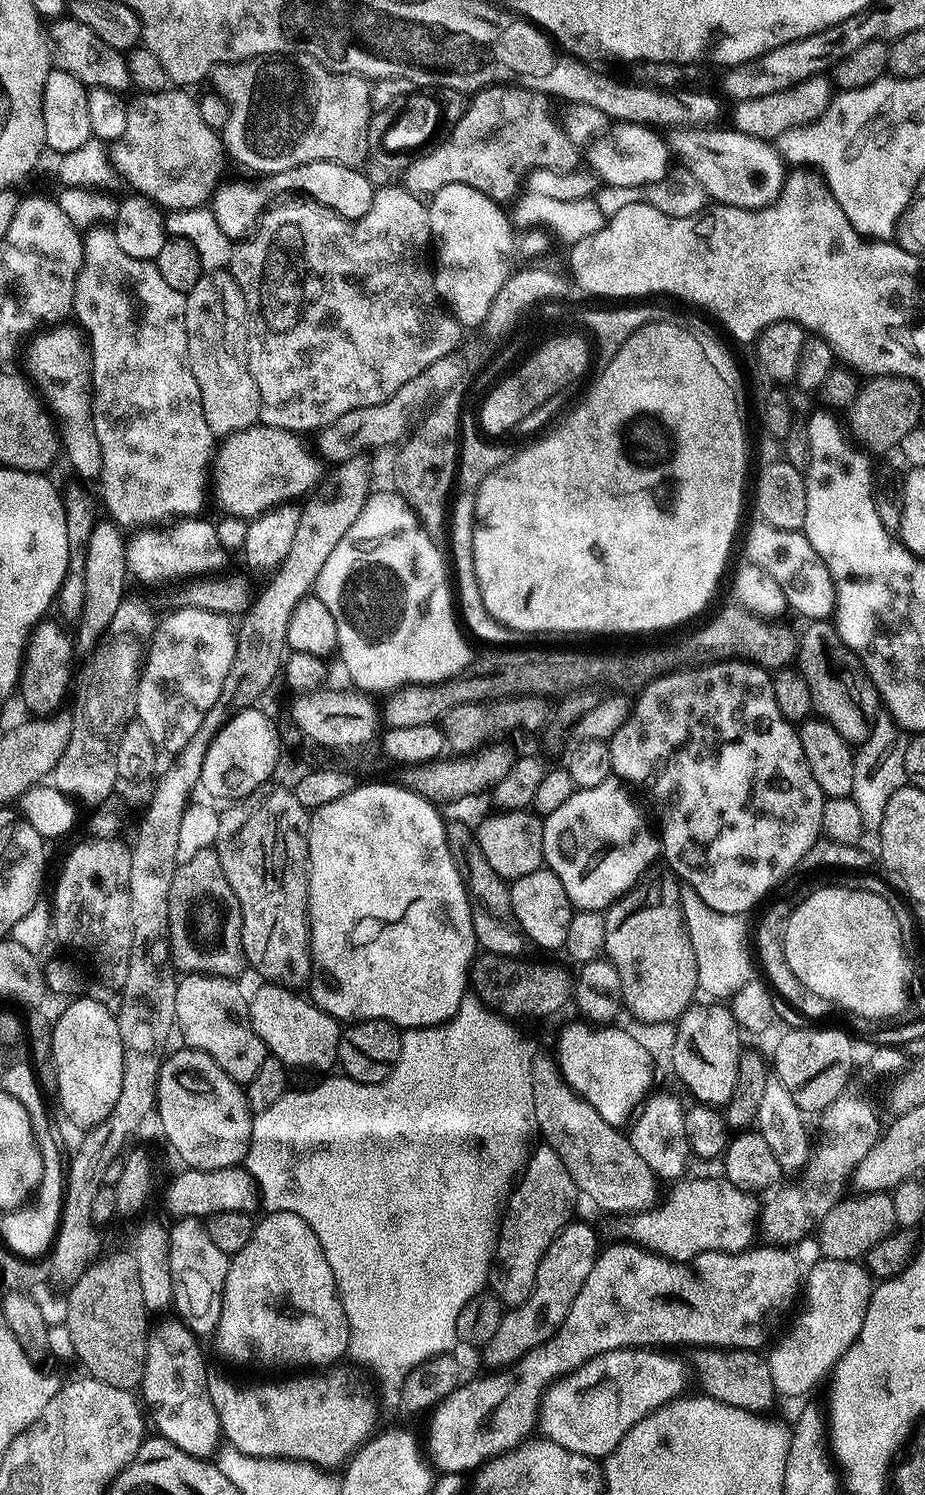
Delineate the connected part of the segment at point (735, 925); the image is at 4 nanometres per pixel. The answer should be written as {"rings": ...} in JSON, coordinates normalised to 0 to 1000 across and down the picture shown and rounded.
{"rings":[[[739,593],[735,595],[735,608],[739,610],[739,619],[746,625],[746,630],[750,633],[750,641],[755,646],[755,661],[765,668],[790,668],[806,657],[815,653],[815,637],[811,633],[811,621],[803,618],[800,613],[781,611],[776,609],[768,609],[749,594]]]}

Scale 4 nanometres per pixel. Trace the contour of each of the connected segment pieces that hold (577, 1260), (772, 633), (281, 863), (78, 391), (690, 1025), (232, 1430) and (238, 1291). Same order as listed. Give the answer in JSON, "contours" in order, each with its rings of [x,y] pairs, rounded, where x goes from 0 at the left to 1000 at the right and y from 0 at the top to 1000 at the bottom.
{"contours":[[[[619,817],[603,825],[599,831],[595,831],[595,836],[586,841],[586,847],[582,847],[582,855],[573,868],[569,868],[569,871],[559,875],[546,877],[534,895],[523,900],[521,906],[529,916],[552,916],[569,905],[597,894],[603,887],[608,887],[612,879],[616,879],[616,874],[634,858],[634,852],[642,849],[642,844],[650,837],[651,831],[636,819]]],[[[790,405],[791,407],[783,407],[766,417],[761,417],[754,421],[749,425],[741,427],[736,431],[731,431],[728,433],[705,433],[702,436],[679,436],[674,439],[670,436],[604,436],[601,433],[566,433],[568,432],[549,432],[544,435],[528,435],[524,439],[516,438],[510,443],[497,450],[496,452],[489,452],[484,455],[475,455],[471,458],[439,458],[435,460],[426,460],[423,464],[414,466],[415,474],[413,471],[413,484],[416,488],[429,487],[430,486],[461,486],[462,484],[471,484],[479,482],[480,478],[486,475],[491,475],[491,472],[504,472],[505,471],[531,471],[533,468],[551,468],[555,466],[582,466],[585,467],[609,467],[616,466],[619,463],[634,462],[636,461],[645,462],[665,462],[670,464],[688,464],[693,460],[697,460],[704,455],[709,455],[714,452],[721,452],[723,449],[736,449],[741,445],[760,445],[763,444],[777,444],[784,441],[806,441],[810,444],[817,444],[822,447],[831,448],[842,448],[853,446],[859,442],[861,435],[863,433],[863,425],[858,422],[855,423],[850,418],[843,417],[848,416],[834,416],[825,413],[816,412],[813,409],[808,409],[805,407],[799,405]]],[[[299,523],[284,524],[279,528],[275,528],[261,535],[248,537],[246,541],[238,543],[236,550],[236,561],[231,565],[236,571],[236,577],[240,577],[240,585],[244,585],[244,590],[249,590],[249,595],[259,604],[259,608],[264,612],[262,617],[262,633],[264,633],[264,641],[269,648],[274,647],[279,652],[285,653],[286,656],[305,658],[309,661],[324,662],[334,658],[337,652],[337,635],[333,628],[333,546],[335,543],[322,536],[319,529],[315,526],[306,527]]],[[[74,215],[49,219],[29,228],[24,241],[25,238],[25,248],[58,279],[68,302],[74,302],[79,314],[103,322],[110,314],[110,298],[106,298],[99,282],[99,233],[90,221]]],[[[778,670],[749,671],[735,679],[731,688],[731,696],[726,698],[726,714],[731,720],[744,727],[749,736],[771,740],[786,739],[794,732],[794,721],[798,721],[798,708],[801,688],[796,687],[790,674]]],[[[320,919],[317,923],[303,923],[299,926],[268,926],[263,928],[259,926],[250,926],[242,920],[226,920],[225,932],[227,938],[231,938],[231,943],[236,946],[236,951],[241,963],[250,968],[255,969],[263,974],[283,974],[286,975],[310,975],[314,977],[328,977],[332,979],[347,981],[352,983],[361,982],[361,979],[371,980],[384,972],[390,966],[395,965],[403,960],[402,955],[406,953],[406,942],[402,940],[402,936],[398,934],[392,934],[389,931],[384,931],[374,924],[368,920],[350,920],[355,919]]],[[[290,811],[286,813],[286,816],[283,815],[277,816],[277,822],[275,825],[270,825],[270,831],[266,833],[262,833],[262,836],[257,836],[254,840],[250,841],[246,852],[244,852],[244,860],[240,866],[240,882],[236,882],[236,887],[231,892],[231,897],[234,896],[234,902],[246,910],[252,910],[255,912],[277,912],[282,910],[290,915],[320,915],[316,916],[350,916],[354,912],[359,912],[362,910],[373,909],[376,903],[376,882],[372,878],[372,874],[368,870],[368,867],[363,865],[363,858],[361,858],[361,849],[357,849],[357,844],[352,844],[352,839],[348,839],[348,833],[344,831],[344,828],[339,825],[339,823],[335,823],[335,820],[331,820],[331,817],[326,815],[322,815],[322,812],[314,812],[312,811]]]]}

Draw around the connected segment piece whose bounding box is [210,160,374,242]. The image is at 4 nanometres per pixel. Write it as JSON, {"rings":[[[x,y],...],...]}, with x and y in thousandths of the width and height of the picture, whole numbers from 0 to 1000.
{"rings":[[[335,108],[326,111],[318,111],[308,115],[295,115],[286,117],[284,119],[272,119],[277,120],[251,120],[239,122],[238,125],[229,130],[227,138],[231,146],[236,148],[236,151],[240,154],[240,157],[244,157],[244,159],[252,162],[258,162],[272,157],[275,153],[282,149],[283,145],[291,141],[290,136],[297,131],[303,131],[306,128],[316,128],[320,130],[324,126],[324,120],[333,120],[333,128],[338,134],[350,139],[356,139],[358,142],[362,142],[364,144],[374,146],[375,147],[386,147],[391,146],[391,143],[396,143],[396,140],[400,140],[400,135],[404,124],[398,120],[397,117],[392,114],[384,112],[375,112],[369,110],[361,108]]]}

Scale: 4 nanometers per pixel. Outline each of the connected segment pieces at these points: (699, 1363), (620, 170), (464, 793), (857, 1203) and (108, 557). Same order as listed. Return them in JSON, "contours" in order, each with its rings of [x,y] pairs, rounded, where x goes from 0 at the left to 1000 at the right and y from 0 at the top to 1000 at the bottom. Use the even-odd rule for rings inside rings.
{"contours":[[[[754,901],[748,907],[748,915],[752,917],[756,930],[766,936],[775,936],[785,940],[794,940],[808,944],[829,945],[835,936],[841,932],[837,922],[832,922],[832,914],[821,904],[808,902],[758,902]]],[[[663,82],[635,97],[634,101],[635,112],[639,112],[654,124],[664,125],[695,126],[699,124],[715,122],[724,112],[724,100],[719,92],[708,85],[694,83]]],[[[536,496],[520,500],[517,503],[497,504],[489,507],[493,508],[477,507],[463,511],[446,511],[434,516],[437,517],[430,520],[430,524],[432,526],[441,527],[448,531],[468,536],[502,535],[505,532],[517,532],[518,530],[526,530],[549,517],[556,508],[556,504],[543,498],[544,497]]],[[[936,797],[933,799],[922,799],[920,801],[914,801],[908,805],[901,807],[897,812],[893,815],[884,817],[884,827],[886,824],[886,838],[885,839],[893,843],[920,843],[929,843],[937,841],[938,837],[949,833],[959,827],[963,827],[970,823],[969,815],[966,815],[966,804],[960,797]]],[[[105,347],[102,357],[97,357],[97,365],[93,368],[93,403],[89,403],[89,411],[80,417],[80,436],[83,439],[94,439],[95,437],[103,435],[110,424],[115,424],[119,416],[123,416],[128,405],[136,401],[134,388],[139,387],[139,384],[135,363],[135,357],[120,347]]]]}

